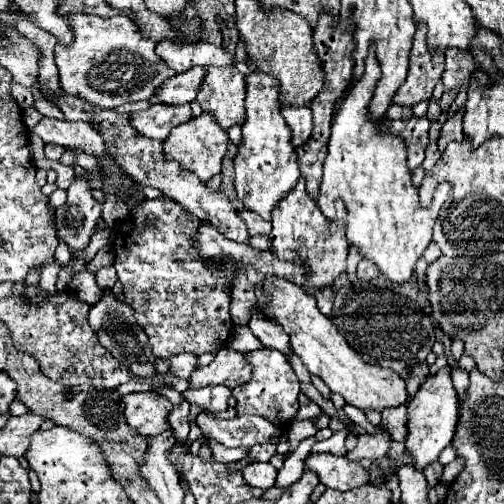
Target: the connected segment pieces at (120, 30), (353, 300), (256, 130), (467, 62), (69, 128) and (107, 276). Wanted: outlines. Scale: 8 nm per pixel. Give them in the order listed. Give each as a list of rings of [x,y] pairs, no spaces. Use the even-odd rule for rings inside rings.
[[[87,12],[63,16],[67,16],[71,24],[73,42],[55,44],[55,64],[59,68],[61,88],[71,92],[71,96],[83,96],[99,108],[115,108],[119,104],[147,100],[165,78],[175,74],[175,70],[167,68],[155,54],[155,42],[141,36],[127,14],[117,14],[113,18]]]
[[[371,282],[345,284],[335,294],[331,320],[351,346],[357,346],[359,352],[375,358],[379,366],[399,372],[407,384],[409,398],[415,396],[423,380],[429,376],[425,356],[435,344],[435,326],[429,314],[415,300]]]
[[[253,70],[247,82],[245,108],[247,116],[243,122],[243,140],[237,146],[235,164],[235,190],[245,208],[257,212],[263,220],[271,220],[273,208],[283,200],[299,180],[297,154],[291,146],[291,130],[285,124],[279,108],[279,82],[263,72]]]
[[[447,48],[445,50],[445,72],[443,72],[443,86],[445,92],[459,90],[477,71],[477,66],[471,54],[457,50],[457,48]]]
[[[43,116],[33,128],[33,134],[37,134],[47,144],[59,144],[59,146],[79,148],[79,150],[83,148],[89,154],[99,152],[99,156],[109,156],[105,152],[103,138],[87,122],[71,122],[71,120],[57,120],[57,118]]]
[[[103,266],[95,276],[97,276],[97,286],[101,286],[101,288],[111,288],[117,280],[113,266]]]

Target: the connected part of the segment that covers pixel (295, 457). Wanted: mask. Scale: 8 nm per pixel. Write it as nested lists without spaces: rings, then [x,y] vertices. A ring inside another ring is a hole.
[[[315,438],[303,440],[303,442],[297,446],[297,450],[295,450],[289,458],[285,458],[285,464],[283,464],[283,468],[277,472],[277,480],[275,480],[275,486],[277,486],[279,490],[287,490],[291,484],[295,484],[297,480],[301,480],[305,454],[311,450],[311,446],[313,446],[315,442],[317,442]]]

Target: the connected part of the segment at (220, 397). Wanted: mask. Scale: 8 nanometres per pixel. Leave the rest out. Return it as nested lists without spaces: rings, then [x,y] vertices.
[[[205,386],[197,390],[185,390],[183,398],[191,404],[197,404],[203,412],[217,416],[227,410],[227,400],[231,396],[231,388],[227,386]]]

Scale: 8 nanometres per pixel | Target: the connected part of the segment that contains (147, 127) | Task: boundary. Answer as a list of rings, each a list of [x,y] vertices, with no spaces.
[[[151,104],[147,110],[139,110],[131,114],[131,126],[147,138],[167,140],[171,128],[187,122],[189,118],[191,118],[189,104],[181,104],[181,106]]]

